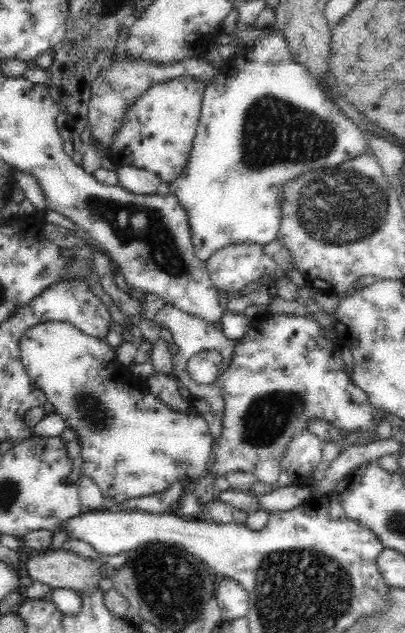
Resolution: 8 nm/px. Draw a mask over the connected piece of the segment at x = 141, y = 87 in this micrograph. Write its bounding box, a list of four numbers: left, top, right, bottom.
[88,58,222,150]

